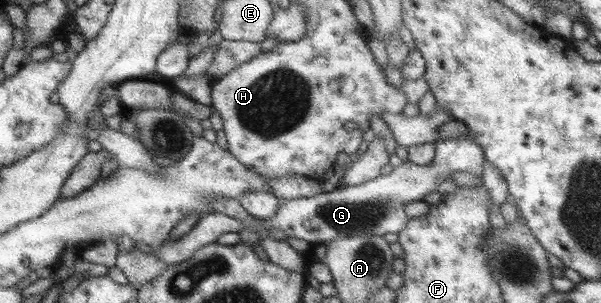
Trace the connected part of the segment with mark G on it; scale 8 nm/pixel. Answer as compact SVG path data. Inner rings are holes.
M471 133L453 139L439 140L435 143L435 158L429 165L414 165L407 161L393 169L389 175L380 175L377 179L361 185L344 185L313 197L279 198L278 212L269 219L262 219L261 225L269 231L279 229L287 237L303 239L313 246L327 245L339 238L358 234L399 235L410 220L406 205L412 201L423 200L424 195L435 191L437 185L451 178L455 172L473 174L473 171L483 166L485 162L483 151Z

